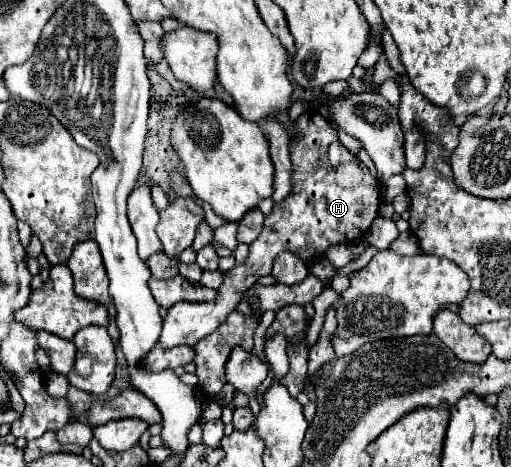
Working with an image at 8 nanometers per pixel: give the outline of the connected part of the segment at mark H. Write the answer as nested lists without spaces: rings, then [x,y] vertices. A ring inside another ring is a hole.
[[[303,113],[297,119],[297,127],[301,135],[293,137],[289,147],[293,161],[293,195],[289,195],[283,203],[275,205],[273,213],[265,217],[263,233],[249,245],[247,259],[225,273],[225,281],[219,287],[217,297],[209,303],[201,303],[203,309],[197,309],[197,321],[187,321],[187,303],[179,303],[169,309],[159,339],[163,347],[195,345],[197,341],[213,333],[227,319],[227,313],[235,311],[237,303],[241,301],[241,295],[249,287],[253,287],[261,275],[271,273],[273,259],[281,251],[297,253],[303,261],[309,261],[315,255],[323,255],[329,245],[351,243],[355,239],[361,239],[363,233],[371,227],[381,205],[381,189],[377,189],[377,179],[373,179],[371,171],[339,143],[337,131],[331,129],[331,125],[319,113]],[[345,163],[363,169],[361,181],[353,187],[337,185],[337,167],[343,167]]]

